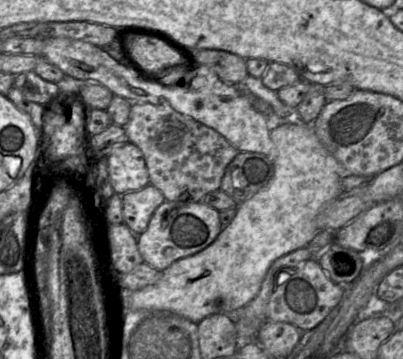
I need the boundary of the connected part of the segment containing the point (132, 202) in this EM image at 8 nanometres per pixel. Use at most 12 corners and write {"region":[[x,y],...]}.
{"region":[[151,184],[123,194],[123,223],[135,235],[147,229],[164,201]]}

